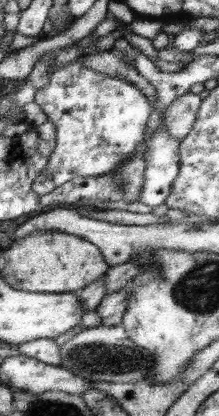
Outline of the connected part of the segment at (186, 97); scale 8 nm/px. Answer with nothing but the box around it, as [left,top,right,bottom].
[164,91,201,142]

